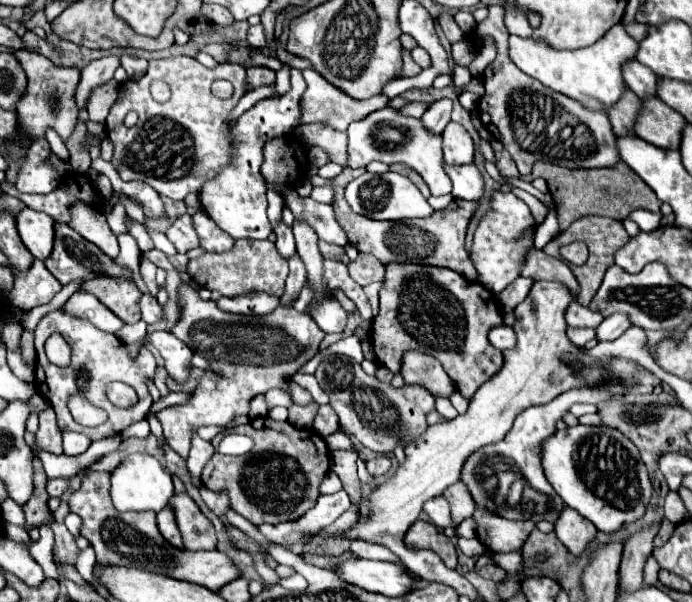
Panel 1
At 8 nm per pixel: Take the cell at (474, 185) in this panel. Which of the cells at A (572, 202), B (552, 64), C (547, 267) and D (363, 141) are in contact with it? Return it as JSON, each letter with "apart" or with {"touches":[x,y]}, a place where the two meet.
{"A":"apart","B":"apart","C":"apart","D":{"touches":[447,175]}}

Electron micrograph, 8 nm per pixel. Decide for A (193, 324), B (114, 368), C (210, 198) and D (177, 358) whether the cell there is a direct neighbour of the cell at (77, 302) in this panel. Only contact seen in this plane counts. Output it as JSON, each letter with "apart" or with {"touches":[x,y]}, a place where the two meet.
{"A":"apart","B":{"touches":[88,320]},"C":"apart","D":"apart"}

